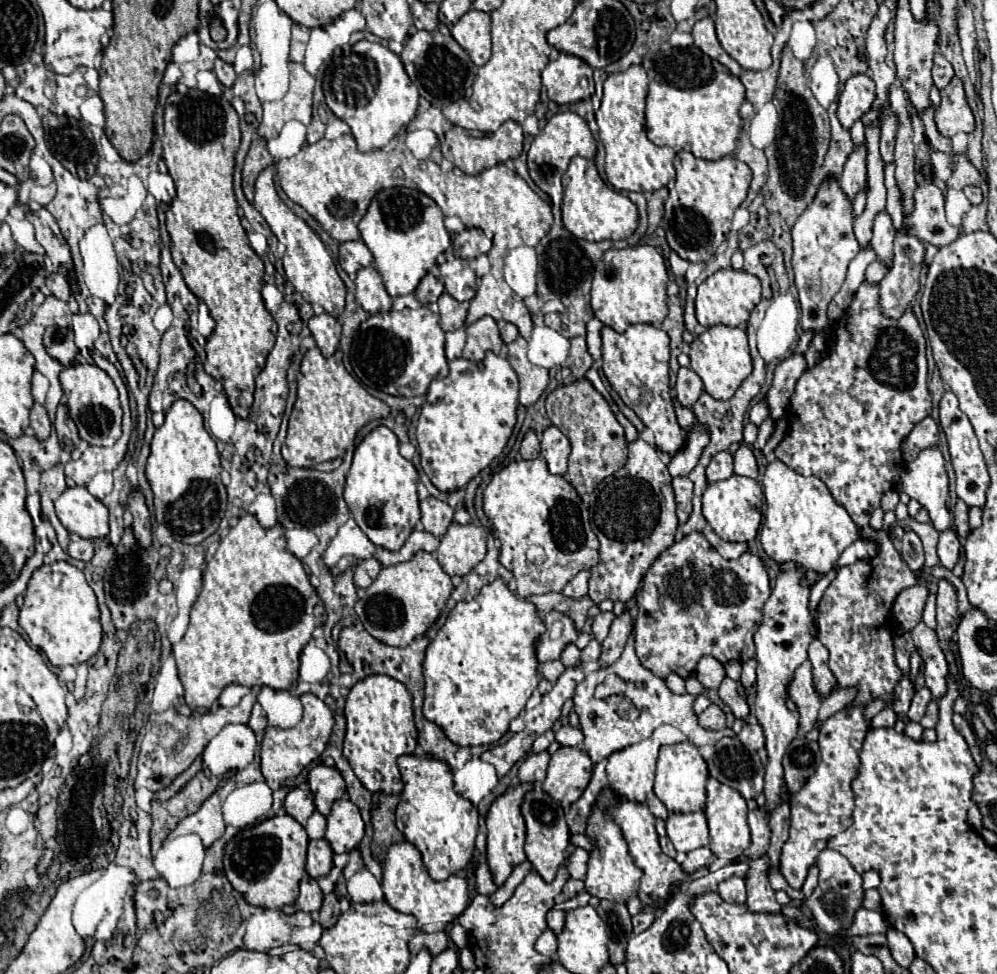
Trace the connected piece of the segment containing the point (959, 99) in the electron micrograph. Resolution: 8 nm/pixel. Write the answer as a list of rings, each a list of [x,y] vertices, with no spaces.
[[[953,77],[951,83],[941,89],[941,103],[935,109],[935,123],[943,137],[971,133],[975,129],[975,117],[969,109],[963,81],[959,77]]]

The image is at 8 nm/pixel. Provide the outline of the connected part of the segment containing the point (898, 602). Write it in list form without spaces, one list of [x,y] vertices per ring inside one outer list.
[[[919,585],[919,587],[910,587],[904,589],[895,599],[893,603],[893,618],[901,625],[903,631],[911,631],[923,617],[923,609],[925,609],[925,601],[927,601],[927,587]]]

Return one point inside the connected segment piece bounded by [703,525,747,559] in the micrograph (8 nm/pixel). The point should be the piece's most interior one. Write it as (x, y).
(726, 549)

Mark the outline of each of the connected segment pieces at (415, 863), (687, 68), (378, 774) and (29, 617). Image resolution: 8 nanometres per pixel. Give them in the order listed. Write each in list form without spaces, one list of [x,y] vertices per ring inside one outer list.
[[[409,841],[395,843],[389,847],[385,865],[383,865],[383,895],[385,901],[401,913],[413,915],[417,920],[416,929],[423,933],[433,933],[445,930],[449,923],[453,923],[469,905],[467,881],[463,877],[451,875],[445,881],[433,881],[421,861],[421,853]]]
[[[697,47],[671,49],[665,55],[653,59],[653,67],[649,69],[649,95],[647,95],[647,137],[655,145],[665,145],[675,151],[691,151],[695,157],[717,161],[735,151],[735,143],[739,137],[741,117],[739,107],[745,101],[745,89],[739,77],[727,73],[717,61],[711,61]]]
[[[369,675],[355,683],[345,701],[347,733],[343,755],[355,771],[357,779],[371,793],[395,793],[403,791],[397,759],[411,755],[417,747],[417,727],[413,721],[413,697],[407,687],[387,675]]]
[[[55,561],[39,567],[27,585],[25,605],[19,613],[19,625],[29,635],[29,641],[39,647],[53,667],[79,665],[89,661],[101,647],[101,623],[97,597],[81,569],[67,561]]]

